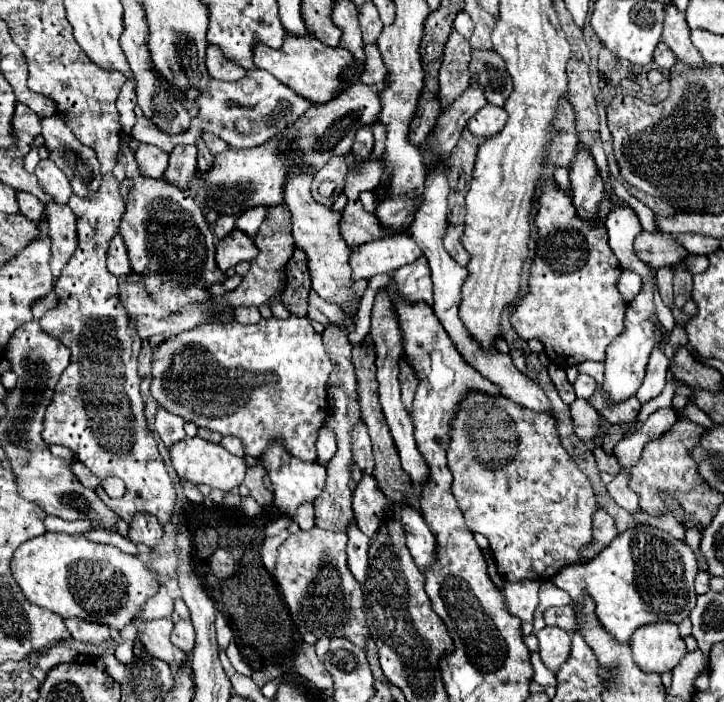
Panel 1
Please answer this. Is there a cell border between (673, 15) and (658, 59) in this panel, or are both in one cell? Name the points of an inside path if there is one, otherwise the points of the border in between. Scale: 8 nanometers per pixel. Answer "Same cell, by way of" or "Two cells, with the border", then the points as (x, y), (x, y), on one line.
Two cells, with the border (662, 40), (667, 44), (667, 47), (669, 47), (669, 49), (671, 49), (671, 51), (673, 51), (673, 53), (675, 54), (676, 62)

